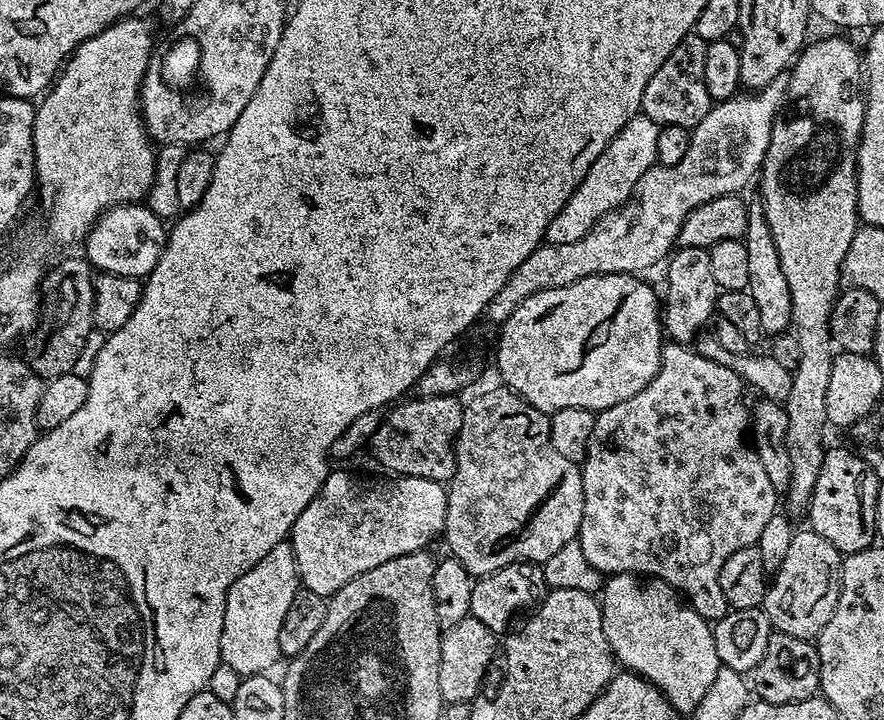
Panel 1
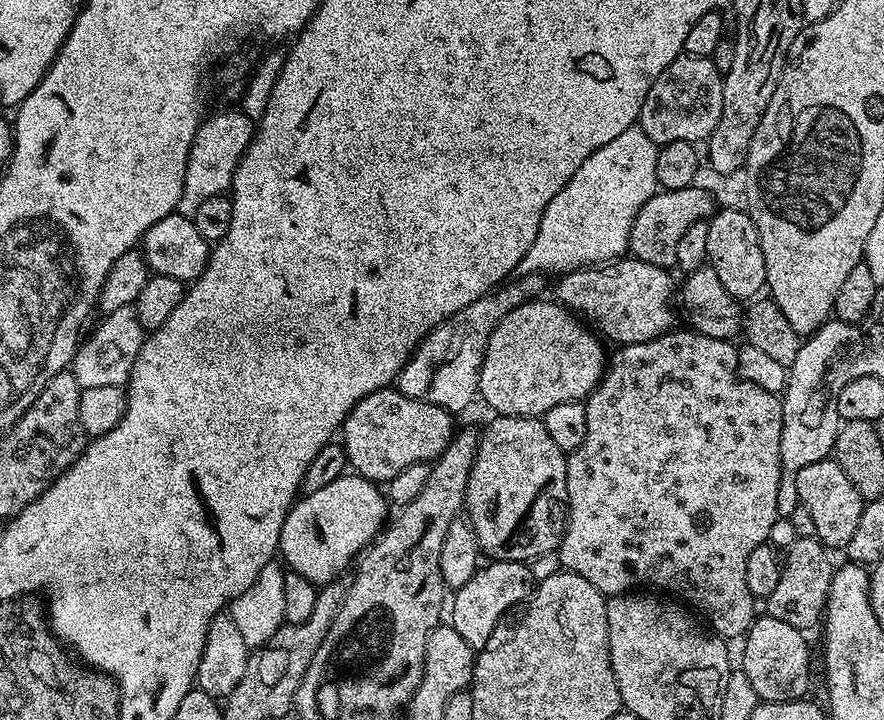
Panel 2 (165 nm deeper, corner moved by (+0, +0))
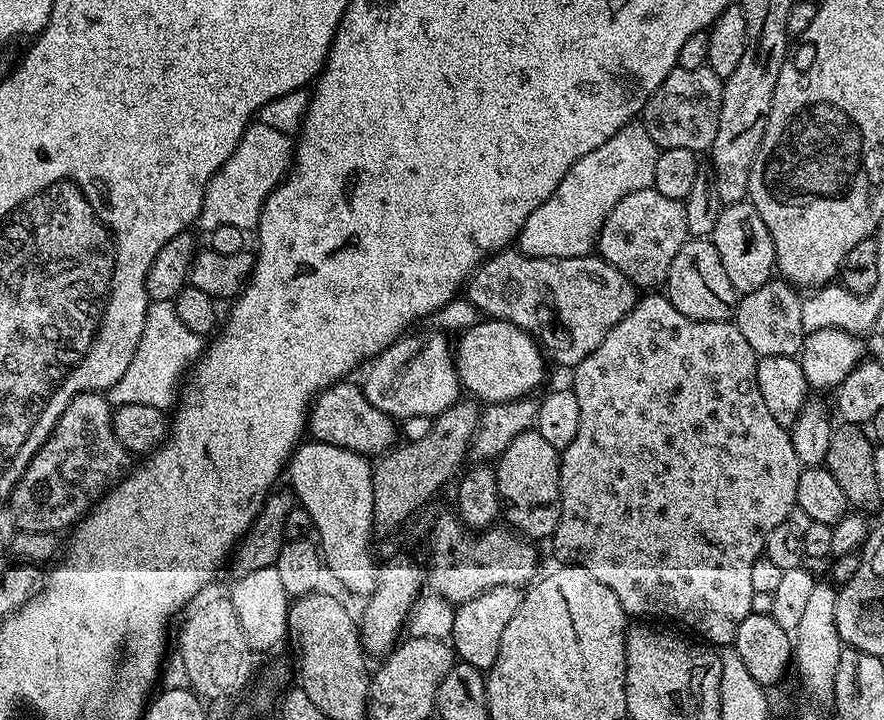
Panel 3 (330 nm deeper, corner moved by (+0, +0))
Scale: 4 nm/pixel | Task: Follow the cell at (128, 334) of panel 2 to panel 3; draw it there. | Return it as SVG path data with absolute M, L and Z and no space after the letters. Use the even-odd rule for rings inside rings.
M151 301L143 336L130 366L127 367L127 373L112 388L107 389L109 404L117 408L120 407L120 400L124 400L124 405L128 405L128 400L136 400L136 405L144 400L144 405L152 405L161 410L169 409L178 396L178 390L172 384L180 384L180 379L185 375L180 368L191 367L203 355L203 349L203 337L183 325L173 301Z

